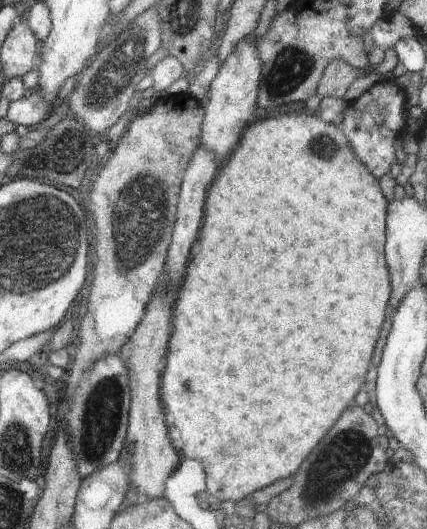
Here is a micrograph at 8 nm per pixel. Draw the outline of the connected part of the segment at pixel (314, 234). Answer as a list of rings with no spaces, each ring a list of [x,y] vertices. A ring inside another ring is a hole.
[[[291,112],[277,117],[270,117],[262,120],[254,120],[245,127],[246,131],[240,136],[238,147],[229,155],[228,159],[222,163],[217,169],[215,178],[211,183],[211,187],[206,192],[206,201],[204,206],[204,221],[202,221],[202,229],[198,232],[197,239],[193,243],[190,253],[190,259],[187,263],[187,271],[184,273],[184,279],[180,283],[180,287],[176,293],[177,298],[173,305],[172,313],[172,331],[168,342],[167,354],[165,357],[165,368],[161,373],[162,405],[166,405],[166,413],[170,413],[170,417],[174,421],[170,421],[178,431],[180,431],[180,439],[182,439],[182,454],[186,458],[192,458],[199,461],[204,468],[206,474],[207,491],[211,493],[220,502],[228,500],[231,502],[239,502],[248,499],[258,490],[264,489],[276,480],[292,476],[300,467],[300,464],[312,453],[312,450],[322,441],[325,433],[337,422],[341,413],[351,405],[353,405],[354,396],[364,388],[364,381],[368,368],[371,365],[372,353],[374,346],[379,337],[382,323],[386,320],[389,311],[389,299],[391,296],[390,274],[386,269],[386,261],[384,261],[384,249],[387,228],[387,207],[388,201],[381,192],[379,181],[369,172],[369,169],[358,159],[353,152],[353,147],[349,144],[347,137],[340,131],[338,125],[332,122],[325,122],[317,114],[306,115],[304,113],[298,115]]]

